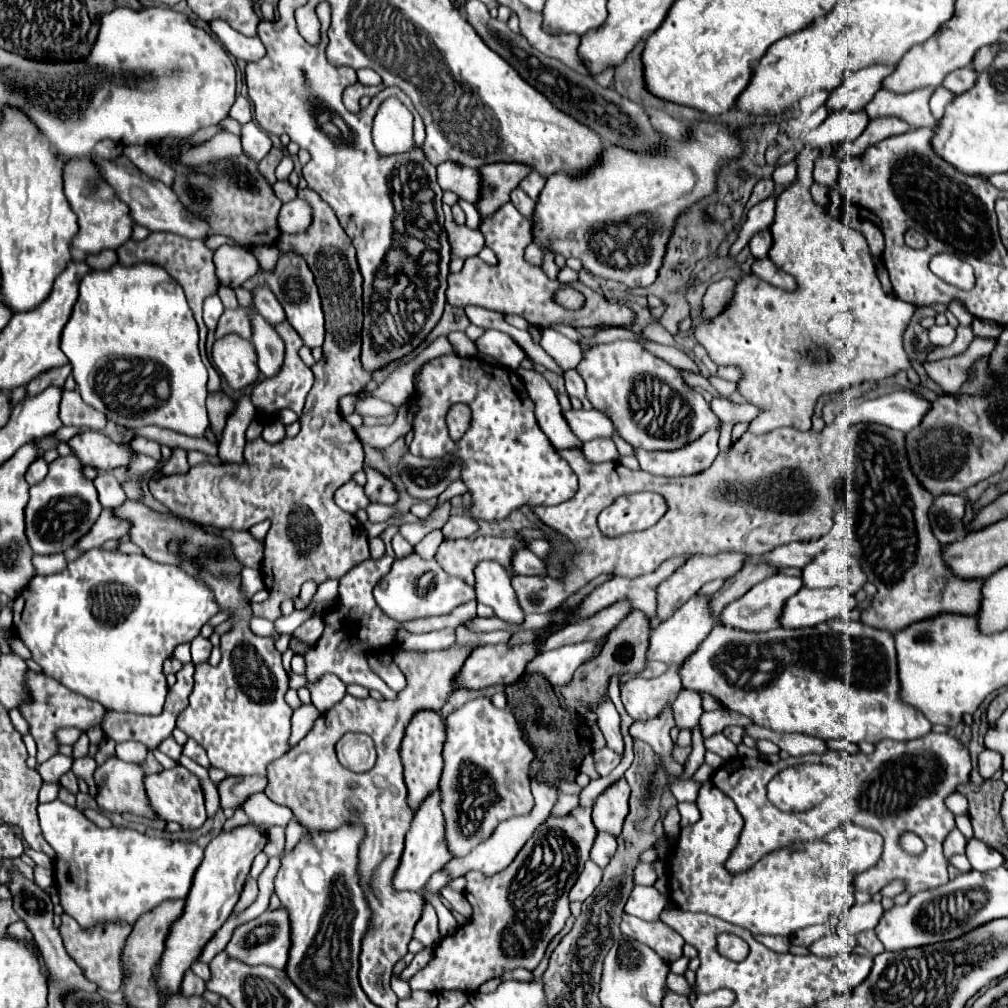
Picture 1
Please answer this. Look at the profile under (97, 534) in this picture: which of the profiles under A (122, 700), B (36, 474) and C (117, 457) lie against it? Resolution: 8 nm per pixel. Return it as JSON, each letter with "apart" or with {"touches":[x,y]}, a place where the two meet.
{"A":{"touches":[92,549]},"B":"apart","C":"apart"}

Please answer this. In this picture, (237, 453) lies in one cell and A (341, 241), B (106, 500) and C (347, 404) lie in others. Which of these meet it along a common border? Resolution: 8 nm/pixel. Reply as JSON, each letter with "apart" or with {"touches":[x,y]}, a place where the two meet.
{"A":{"touches":[243,457]},"B":"apart","C":"apart"}

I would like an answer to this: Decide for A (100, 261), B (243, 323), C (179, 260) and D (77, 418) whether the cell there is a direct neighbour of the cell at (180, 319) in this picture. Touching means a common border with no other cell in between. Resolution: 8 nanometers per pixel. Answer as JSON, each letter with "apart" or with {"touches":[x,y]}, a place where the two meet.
{"A":{"touches":[105,270]},"B":"apart","C":{"touches":[165,271]},"D":{"touches":[90,405]}}

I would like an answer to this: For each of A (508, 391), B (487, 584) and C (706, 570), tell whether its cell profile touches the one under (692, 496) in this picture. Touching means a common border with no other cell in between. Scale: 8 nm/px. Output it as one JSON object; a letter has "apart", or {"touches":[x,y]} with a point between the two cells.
{"A":{"touches":[574,493]},"B":{"touches":[516,596]},"C":{"touches":[719,552]}}

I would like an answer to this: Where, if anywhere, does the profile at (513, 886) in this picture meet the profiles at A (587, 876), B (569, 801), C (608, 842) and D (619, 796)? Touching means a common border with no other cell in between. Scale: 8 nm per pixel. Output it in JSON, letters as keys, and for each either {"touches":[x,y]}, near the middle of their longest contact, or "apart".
{"A":{"touches":[575,882]},"B":{"touches":[565,815]},"C":{"touches":[592,846]},"D":{"touches":[592,821]}}

